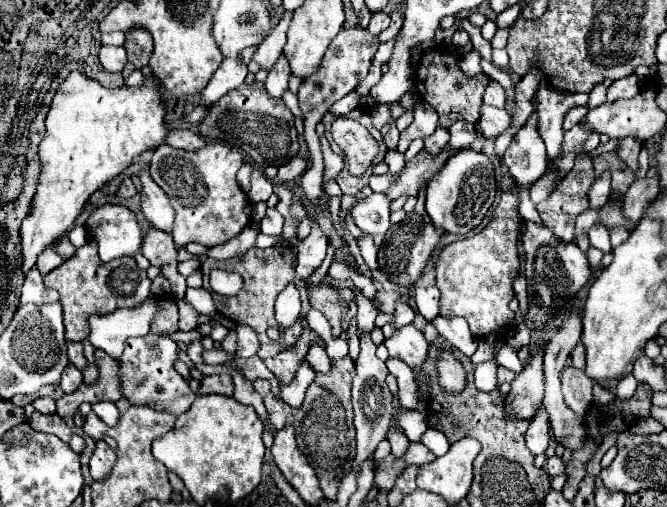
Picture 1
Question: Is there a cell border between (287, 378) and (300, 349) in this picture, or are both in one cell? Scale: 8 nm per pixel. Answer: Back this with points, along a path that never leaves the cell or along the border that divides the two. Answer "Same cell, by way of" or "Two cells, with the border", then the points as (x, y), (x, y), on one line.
Same cell, by way of (290, 362)

